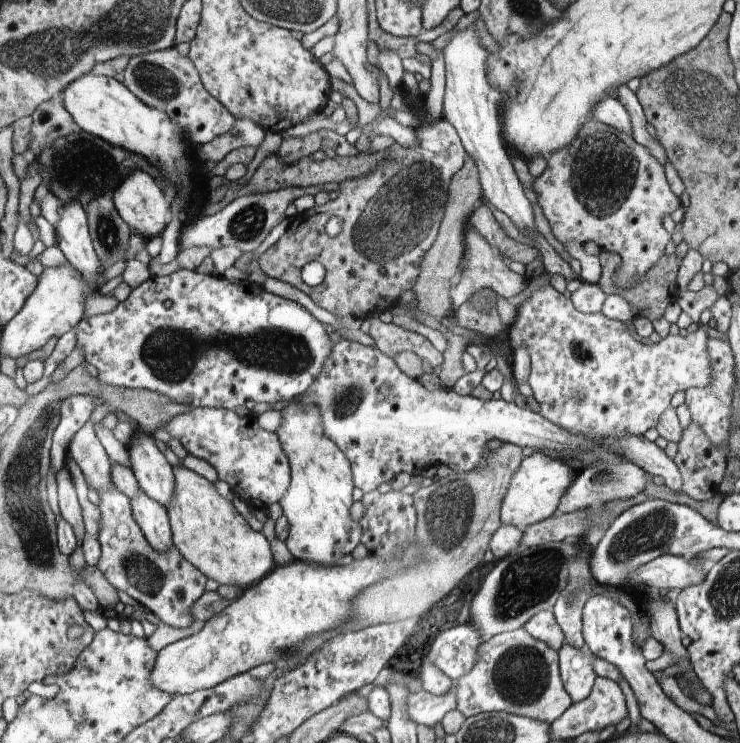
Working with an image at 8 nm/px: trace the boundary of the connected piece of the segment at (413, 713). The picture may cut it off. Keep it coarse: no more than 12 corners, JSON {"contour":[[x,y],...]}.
{"contour":[[457,684],[437,696],[411,693],[409,716],[434,727],[458,710]]}

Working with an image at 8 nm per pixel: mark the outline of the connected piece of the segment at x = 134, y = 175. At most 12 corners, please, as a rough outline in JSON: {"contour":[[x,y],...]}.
{"contour":[[133,170],[113,196],[133,234],[163,234],[171,202],[149,171]]}

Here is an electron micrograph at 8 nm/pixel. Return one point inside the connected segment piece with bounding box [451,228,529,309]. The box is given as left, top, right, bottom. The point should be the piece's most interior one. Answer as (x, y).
(485, 269)

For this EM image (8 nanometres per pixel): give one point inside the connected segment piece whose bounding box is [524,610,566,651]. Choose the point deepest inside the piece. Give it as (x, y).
(544, 626)

